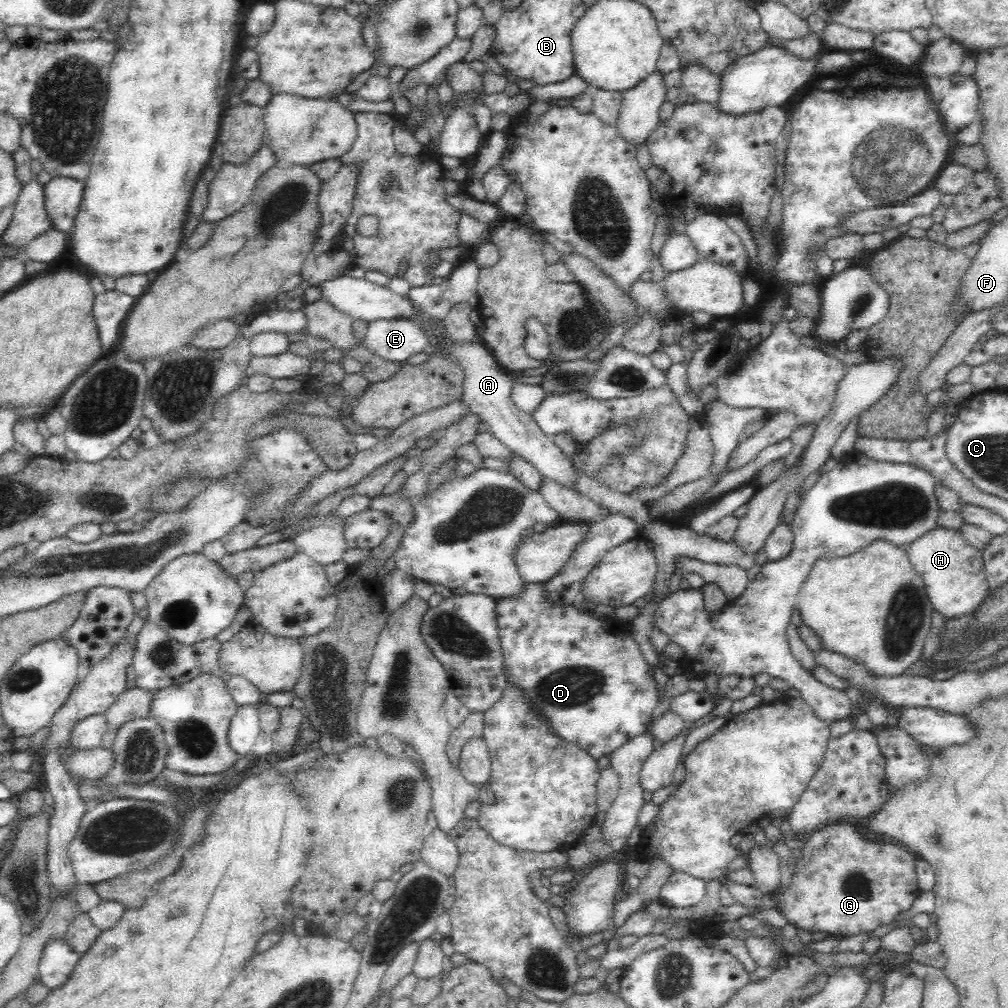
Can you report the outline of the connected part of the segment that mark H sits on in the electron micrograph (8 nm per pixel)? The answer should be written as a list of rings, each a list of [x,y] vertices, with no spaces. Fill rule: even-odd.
[[[934,527],[906,549],[914,570],[923,578],[934,610],[946,619],[964,616],[981,605],[988,588],[983,551],[968,544],[959,530]]]

